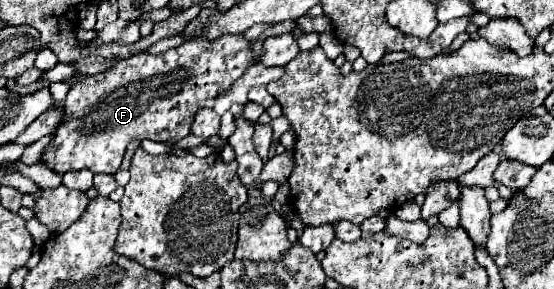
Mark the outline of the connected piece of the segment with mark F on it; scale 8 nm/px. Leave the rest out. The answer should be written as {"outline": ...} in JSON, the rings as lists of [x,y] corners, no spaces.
{"outline":[[[224,35],[220,39],[194,39],[186,41],[184,45],[170,49],[166,53],[150,55],[134,55],[122,63],[118,63],[114,69],[94,75],[94,77],[84,77],[78,79],[68,77],[66,83],[70,83],[70,91],[66,95],[66,105],[64,105],[64,119],[54,135],[54,139],[44,147],[42,157],[38,163],[46,165],[48,169],[56,173],[66,173],[66,171],[80,171],[80,169],[90,169],[92,173],[116,173],[124,149],[132,139],[152,139],[158,143],[174,145],[182,137],[190,135],[190,123],[194,121],[194,115],[198,109],[204,107],[214,107],[214,99],[230,89],[230,83],[238,79],[248,67],[252,67],[252,49],[250,41],[246,41],[242,35]]]}

